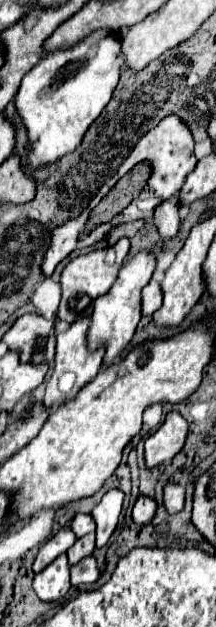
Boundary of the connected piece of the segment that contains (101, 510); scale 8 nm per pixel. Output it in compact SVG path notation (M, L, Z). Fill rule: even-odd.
M111 489L101 499L101 503L91 511L91 517L97 525L97 529L95 529L95 533L97 533L95 545L97 547L103 547L109 541L111 533L115 531L117 519L119 519L119 513L121 513L121 505L123 505L123 493L119 489Z

